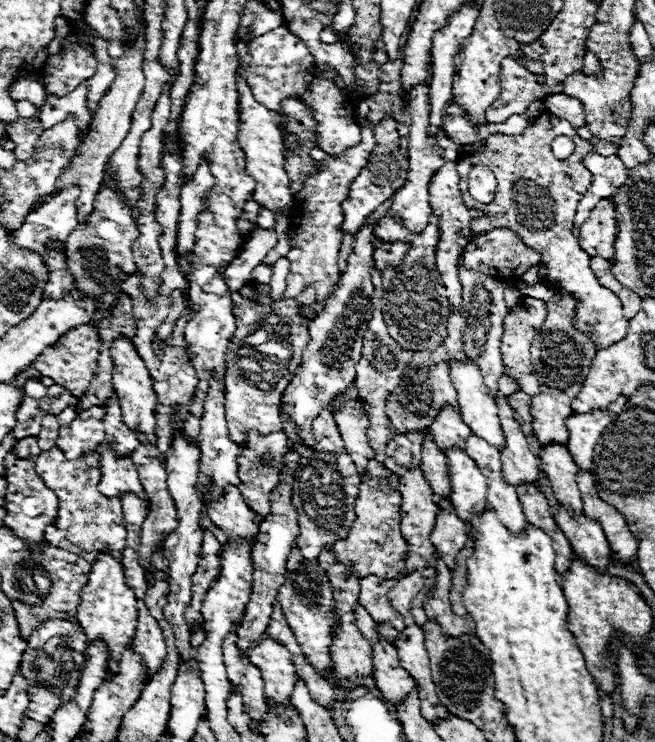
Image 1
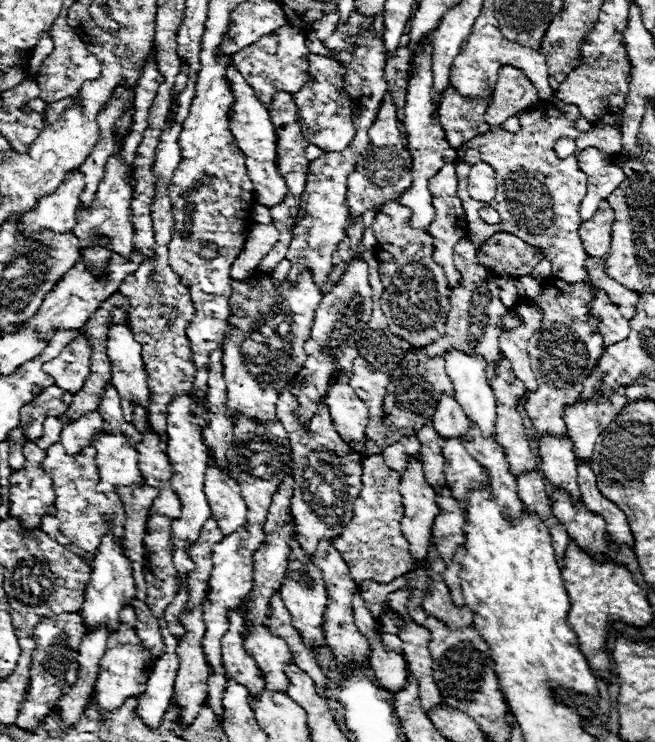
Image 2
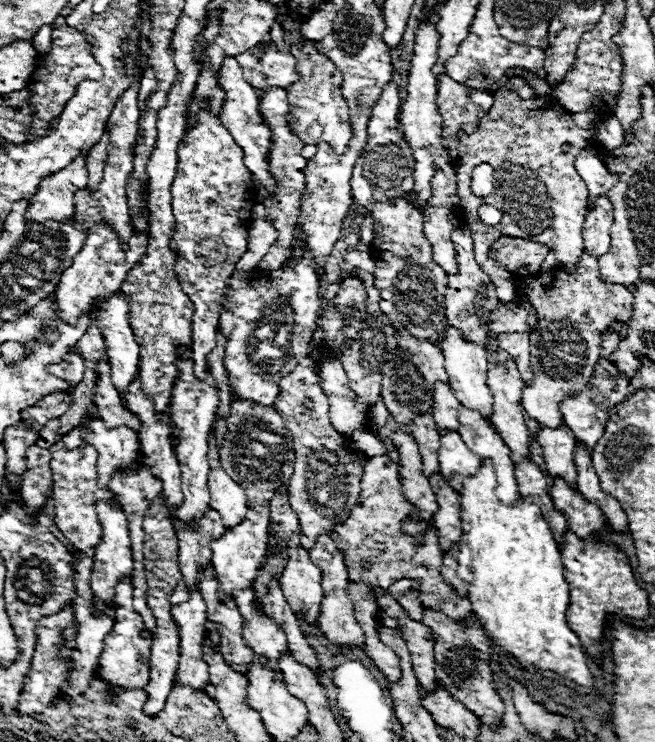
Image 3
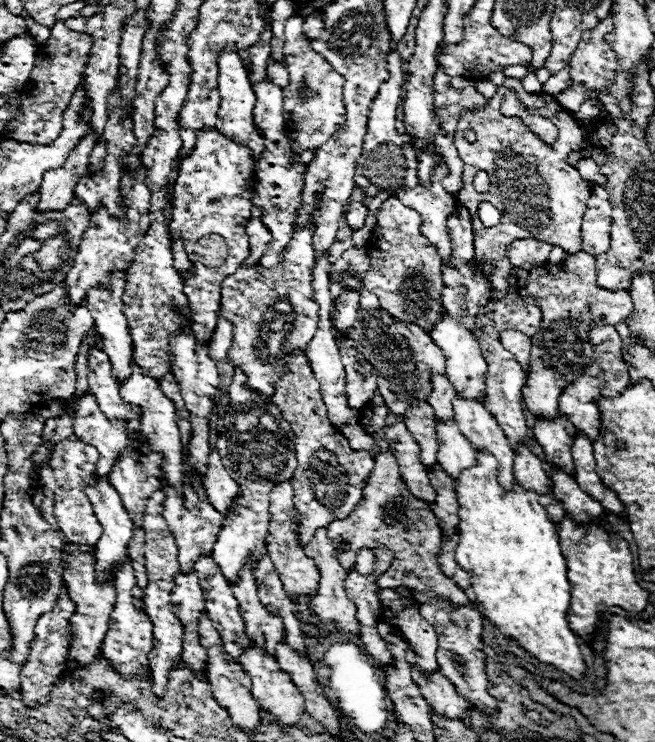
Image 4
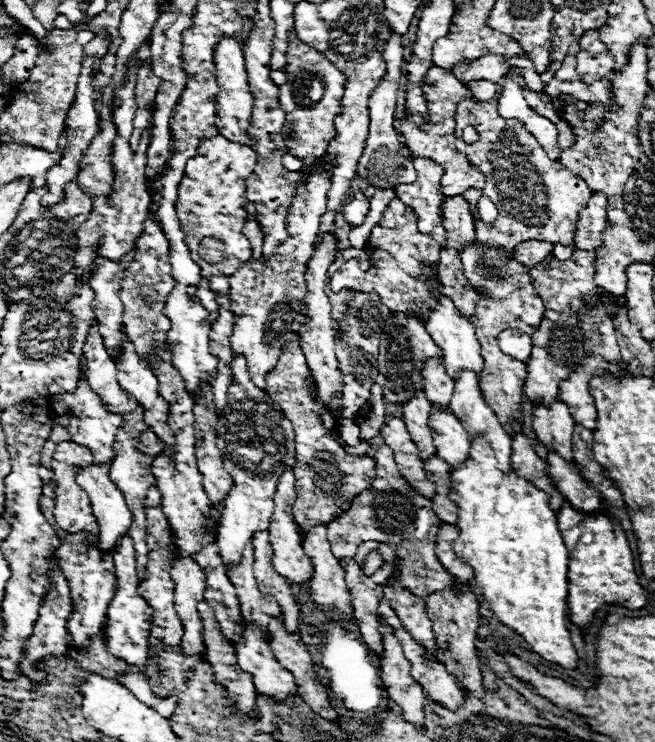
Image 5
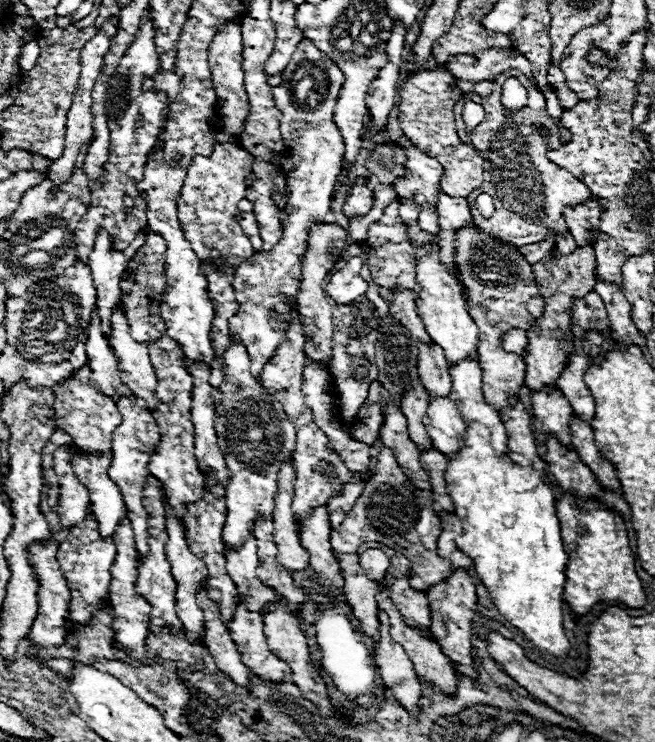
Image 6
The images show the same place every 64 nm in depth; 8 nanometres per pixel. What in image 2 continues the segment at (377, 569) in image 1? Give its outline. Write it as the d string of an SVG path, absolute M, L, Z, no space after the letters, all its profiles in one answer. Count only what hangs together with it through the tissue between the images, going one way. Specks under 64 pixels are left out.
M380 454L368 456L362 464L362 492L356 500L352 524L340 532L332 542L348 564L352 580L362 584L364 580L374 580L378 584L388 584L398 576L416 570L416 562L410 556L410 544L400 532L400 520L404 516L402 496L398 492L400 474L386 466Z

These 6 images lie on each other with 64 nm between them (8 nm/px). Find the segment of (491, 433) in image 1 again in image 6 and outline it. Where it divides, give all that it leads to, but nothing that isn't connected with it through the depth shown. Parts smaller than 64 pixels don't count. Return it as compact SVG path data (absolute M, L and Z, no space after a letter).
M416 194L412 198L400 198L400 218L404 220L404 226L408 228L408 236L412 236L412 246L416 248L416 282L422 288L418 294L416 306L418 306L420 318L424 320L426 332L430 334L432 342L436 342L444 348L444 354L450 364L456 364L466 358L478 358L478 352L476 352L478 328L468 314L462 288L450 276L448 268L440 262L438 236L434 232L422 230L418 226L418 214L420 214L420 208L424 202L426 202L426 198L422 194Z

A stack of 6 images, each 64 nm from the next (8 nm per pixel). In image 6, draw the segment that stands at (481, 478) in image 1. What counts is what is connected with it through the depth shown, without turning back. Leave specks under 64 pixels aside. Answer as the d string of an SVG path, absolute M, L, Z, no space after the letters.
M430 396L424 426L428 428L428 436L432 436L434 448L440 450L444 456L452 456L460 450L466 422L448 396Z

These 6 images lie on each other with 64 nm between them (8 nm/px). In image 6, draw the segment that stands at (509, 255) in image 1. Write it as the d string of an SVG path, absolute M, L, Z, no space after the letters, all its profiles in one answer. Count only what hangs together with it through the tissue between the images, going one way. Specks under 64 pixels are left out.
M554 234L548 236L548 240L540 240L540 242L534 242L534 244L526 244L520 248L520 254L530 262L530 264L536 264L544 258L544 254L554 246Z

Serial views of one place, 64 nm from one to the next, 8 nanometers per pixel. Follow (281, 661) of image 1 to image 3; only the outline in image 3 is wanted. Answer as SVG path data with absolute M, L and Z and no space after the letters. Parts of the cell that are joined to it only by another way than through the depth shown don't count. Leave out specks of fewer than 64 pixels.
M250 584L244 588L244 592L236 592L234 596L240 614L244 616L244 640L254 650L256 656L260 656L264 662L270 664L270 668L276 672L276 678L282 678L282 672L278 668L280 652L288 650L286 646L286 634L284 630L274 624L262 610L256 610L254 606L254 586Z

